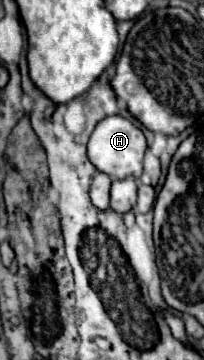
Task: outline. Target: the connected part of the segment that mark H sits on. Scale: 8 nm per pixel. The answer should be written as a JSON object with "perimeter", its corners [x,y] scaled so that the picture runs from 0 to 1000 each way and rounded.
{"perimeter":[[[529,322],[529,328],[490,333],[431,394],[441,450],[471,461],[480,478],[510,478],[569,500],[598,500],[627,489],[686,494],[706,422],[716,422],[716,383],[706,383],[696,361],[598,322]]]}

